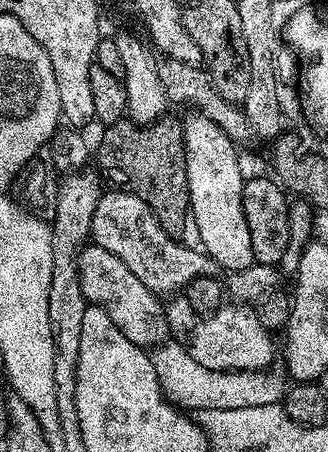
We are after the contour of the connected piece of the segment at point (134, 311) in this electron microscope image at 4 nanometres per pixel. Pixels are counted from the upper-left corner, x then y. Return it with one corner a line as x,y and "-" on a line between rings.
91,242
85,243
76,255
76,269
85,301
101,308
114,322
114,326
118,326
118,330
130,338
130,342
139,348
152,350
169,339
168,313
161,297
142,286
142,282
138,282
138,278
126,270
126,265
110,254
110,250
102,250

